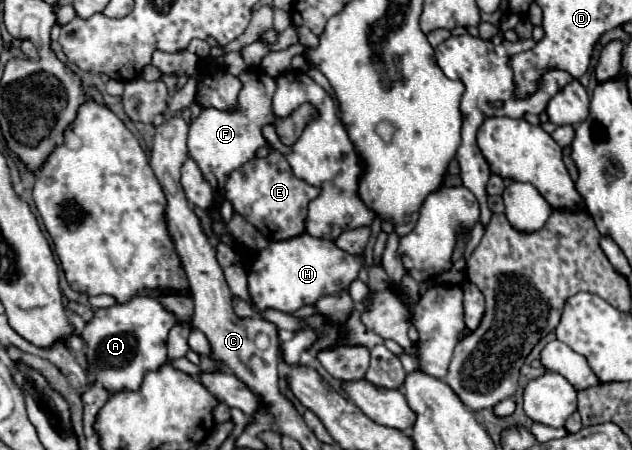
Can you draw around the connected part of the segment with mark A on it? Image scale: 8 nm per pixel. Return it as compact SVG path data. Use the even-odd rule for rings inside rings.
M136 296L124 304L116 304L110 308L96 310L94 318L86 324L82 338L86 342L86 356L88 356L88 370L94 374L98 382L104 384L110 392L120 390L138 390L144 378L146 370L156 370L158 366L166 364L166 338L168 332L178 324L178 318L174 312L166 310L164 304L152 296Z

